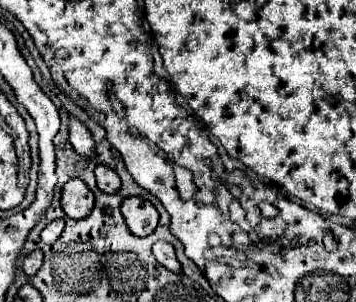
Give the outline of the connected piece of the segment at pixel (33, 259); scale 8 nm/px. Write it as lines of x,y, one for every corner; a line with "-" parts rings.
36,249
36,251
32,251
26,259
24,259
24,265
22,265
22,269
24,269
24,273
28,275
28,277
32,277
32,275
36,275
36,271
42,267
42,251
40,249

